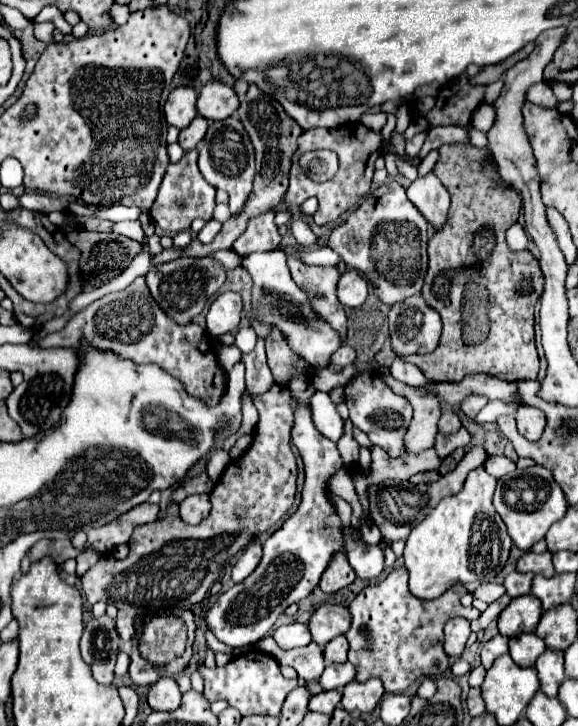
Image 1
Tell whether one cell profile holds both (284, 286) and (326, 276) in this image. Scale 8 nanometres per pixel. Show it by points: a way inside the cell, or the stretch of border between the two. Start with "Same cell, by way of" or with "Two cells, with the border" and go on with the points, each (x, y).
Two cells, with the border (288, 255), (287, 264), (294, 283), (307, 293), (309, 304), (313, 306), (313, 312), (325, 324), (328, 324), (329, 328), (335, 329), (341, 342)

